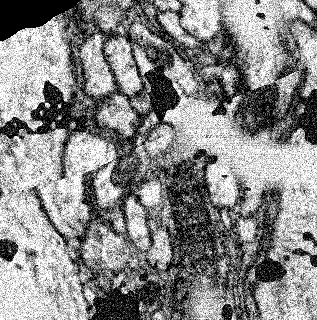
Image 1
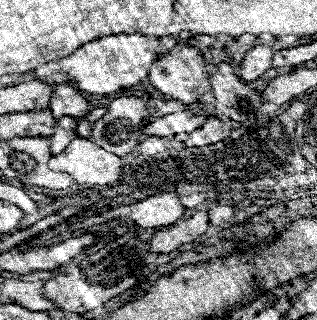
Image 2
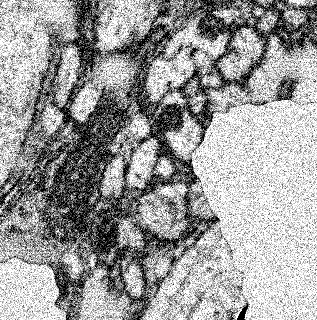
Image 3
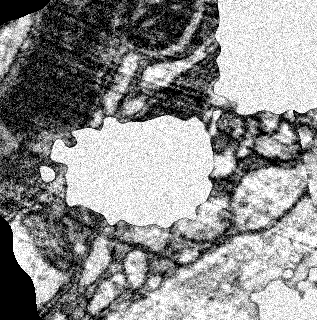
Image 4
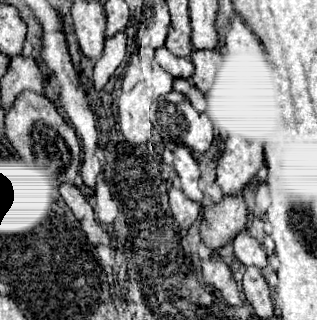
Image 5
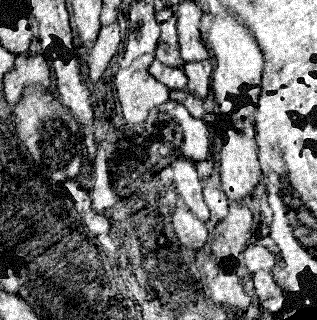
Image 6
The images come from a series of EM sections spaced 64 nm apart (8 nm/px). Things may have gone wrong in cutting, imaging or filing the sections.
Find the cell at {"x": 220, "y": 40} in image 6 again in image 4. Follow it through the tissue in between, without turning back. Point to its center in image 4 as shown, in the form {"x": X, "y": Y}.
{"x": 264, "y": 195}

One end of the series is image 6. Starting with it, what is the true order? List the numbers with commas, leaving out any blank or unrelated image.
6, 5, 4, 2, 1, 3

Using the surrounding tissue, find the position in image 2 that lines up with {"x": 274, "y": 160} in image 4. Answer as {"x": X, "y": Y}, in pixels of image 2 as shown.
{"x": 79, "y": 91}

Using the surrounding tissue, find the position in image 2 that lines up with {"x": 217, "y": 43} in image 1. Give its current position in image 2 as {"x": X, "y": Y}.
{"x": 28, "y": 220}

